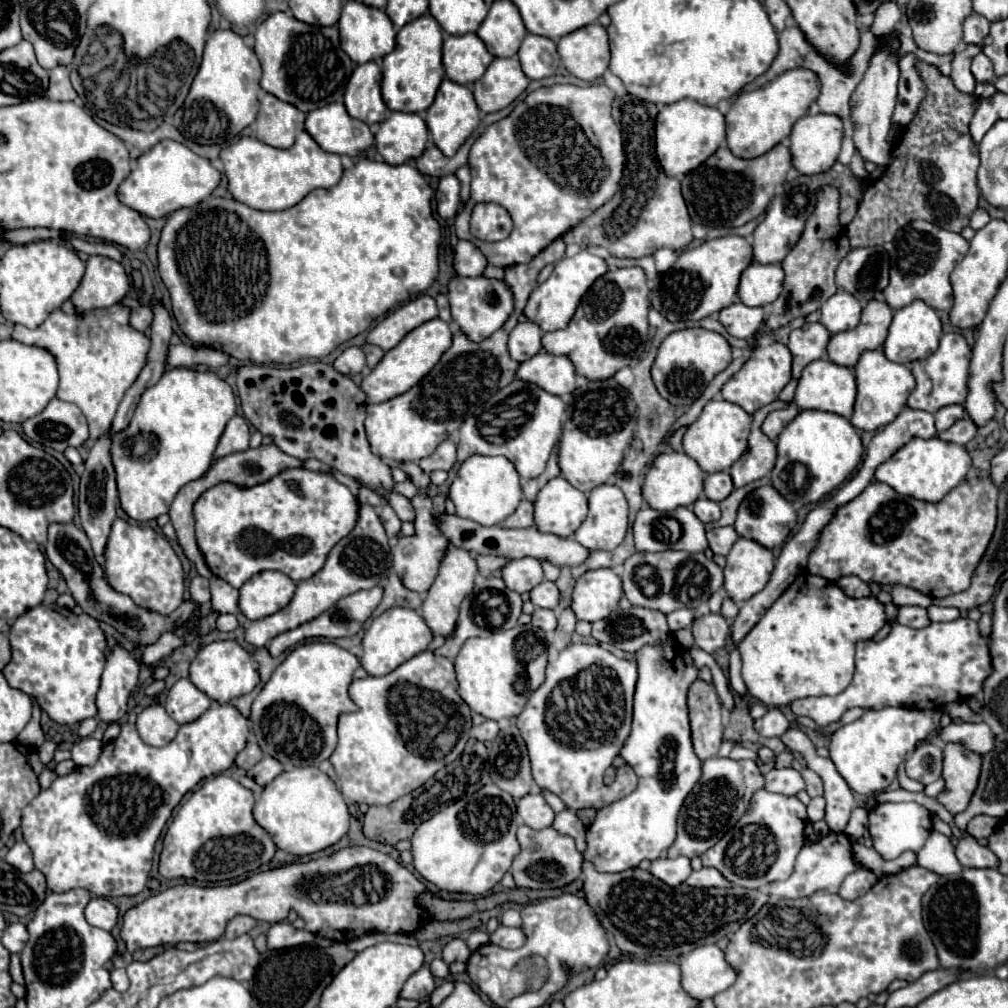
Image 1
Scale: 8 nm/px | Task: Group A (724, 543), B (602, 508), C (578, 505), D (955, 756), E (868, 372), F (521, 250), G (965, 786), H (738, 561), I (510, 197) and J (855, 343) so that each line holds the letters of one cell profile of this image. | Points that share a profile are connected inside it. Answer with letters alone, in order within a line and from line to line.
A
B
C
D G
E
F I
H
J

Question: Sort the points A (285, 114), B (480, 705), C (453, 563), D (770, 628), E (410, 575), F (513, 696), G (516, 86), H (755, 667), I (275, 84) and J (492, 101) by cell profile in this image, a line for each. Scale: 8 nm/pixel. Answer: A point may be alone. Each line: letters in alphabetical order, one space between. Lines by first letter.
A
B F
C
D H
E
G J
I

